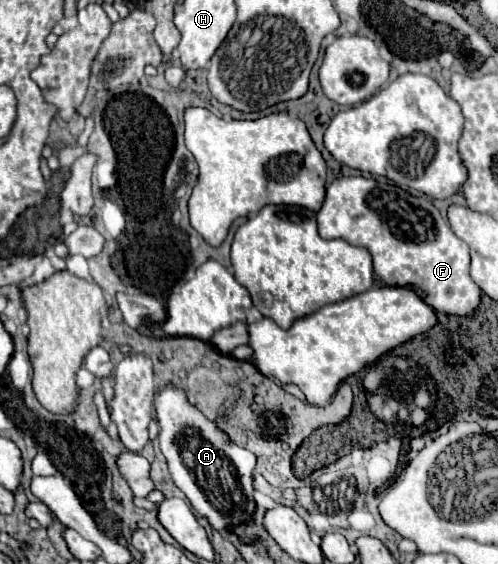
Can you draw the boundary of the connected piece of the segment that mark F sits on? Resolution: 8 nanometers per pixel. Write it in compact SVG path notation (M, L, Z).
M348 176L338 178L326 188L326 200L318 210L318 232L326 240L342 238L352 246L366 248L374 262L374 272L388 286L414 286L426 294L426 302L448 316L470 316L480 306L482 290L470 278L470 248L440 216L432 202L424 196L412 196L390 182L376 182L374 178Z

